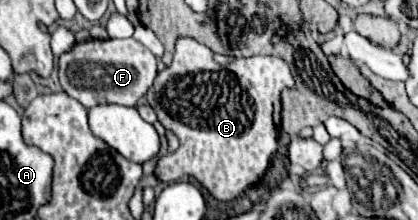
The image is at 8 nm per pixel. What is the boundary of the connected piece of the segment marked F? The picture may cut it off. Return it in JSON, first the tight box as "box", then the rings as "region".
{"box":[58,38,156,106],"region":[[[108,38],[76,42],[68,52],[58,56],[58,78],[64,92],[76,98],[82,106],[114,102],[122,106],[136,106],[148,92],[156,76],[156,56],[134,38]]]}

